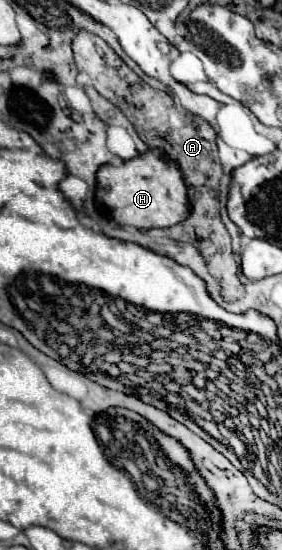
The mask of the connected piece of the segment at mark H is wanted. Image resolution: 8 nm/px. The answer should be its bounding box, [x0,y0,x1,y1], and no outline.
[98,149,190,229]

